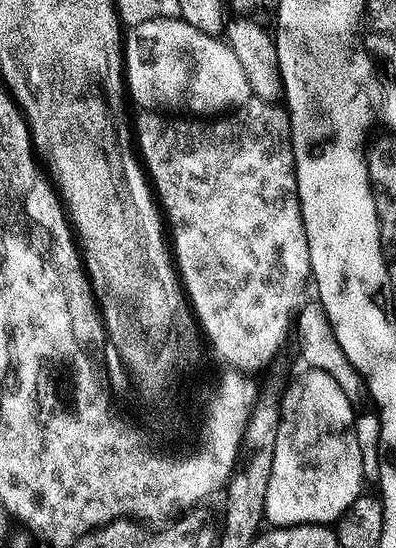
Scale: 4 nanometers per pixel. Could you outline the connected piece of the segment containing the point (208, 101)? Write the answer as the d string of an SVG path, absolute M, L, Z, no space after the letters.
M180 17L177 19L149 19L148 21L140 21L133 24L124 35L124 55L162 55L164 67L160 67L160 69L164 69L164 71L158 73L158 89L162 89L166 97L160 103L156 103L156 112L159 113L185 113L190 117L218 117L231 109L243 107L252 97L250 86L248 85L248 77L244 77L244 69L240 65L240 60L236 58L236 53L232 53L232 49L226 44L225 38L209 35L208 33L200 33L200 29L196 29L196 25L188 25Z

